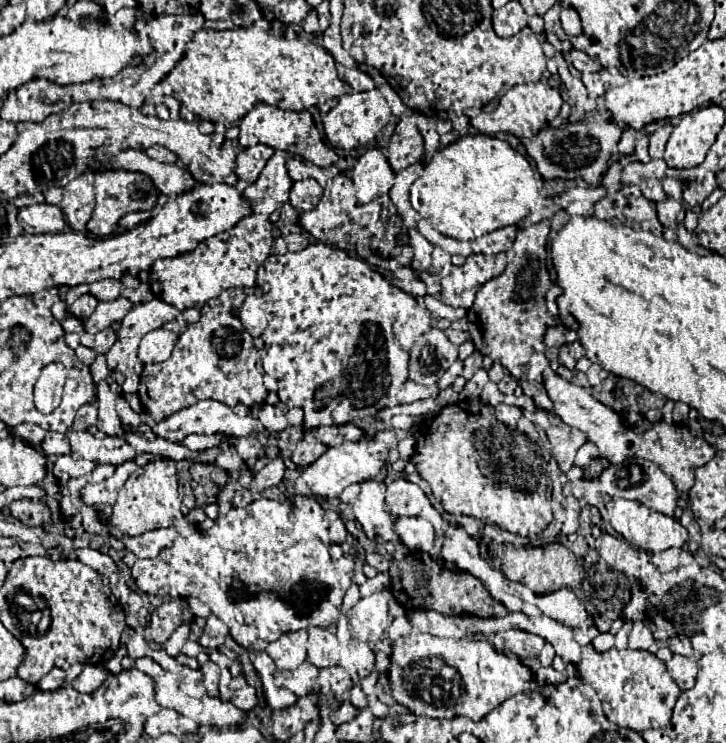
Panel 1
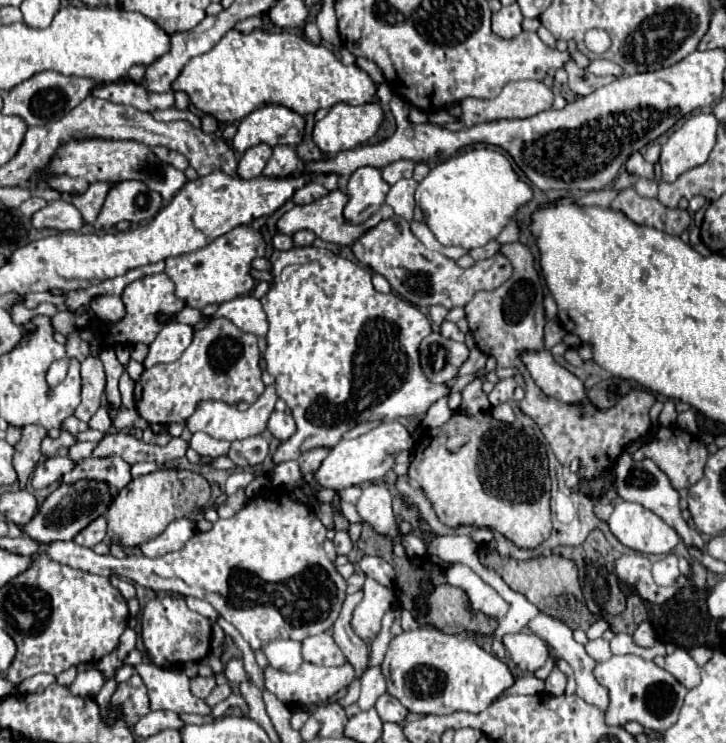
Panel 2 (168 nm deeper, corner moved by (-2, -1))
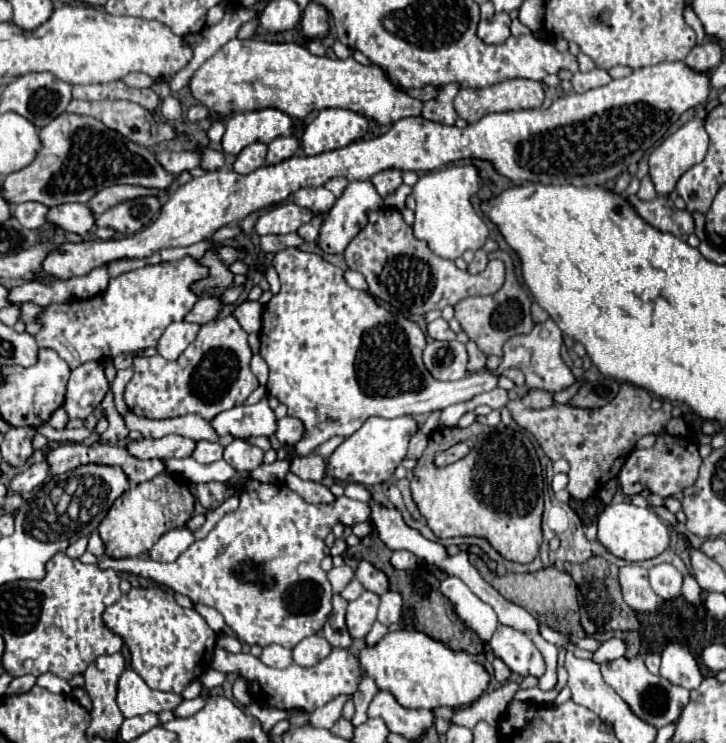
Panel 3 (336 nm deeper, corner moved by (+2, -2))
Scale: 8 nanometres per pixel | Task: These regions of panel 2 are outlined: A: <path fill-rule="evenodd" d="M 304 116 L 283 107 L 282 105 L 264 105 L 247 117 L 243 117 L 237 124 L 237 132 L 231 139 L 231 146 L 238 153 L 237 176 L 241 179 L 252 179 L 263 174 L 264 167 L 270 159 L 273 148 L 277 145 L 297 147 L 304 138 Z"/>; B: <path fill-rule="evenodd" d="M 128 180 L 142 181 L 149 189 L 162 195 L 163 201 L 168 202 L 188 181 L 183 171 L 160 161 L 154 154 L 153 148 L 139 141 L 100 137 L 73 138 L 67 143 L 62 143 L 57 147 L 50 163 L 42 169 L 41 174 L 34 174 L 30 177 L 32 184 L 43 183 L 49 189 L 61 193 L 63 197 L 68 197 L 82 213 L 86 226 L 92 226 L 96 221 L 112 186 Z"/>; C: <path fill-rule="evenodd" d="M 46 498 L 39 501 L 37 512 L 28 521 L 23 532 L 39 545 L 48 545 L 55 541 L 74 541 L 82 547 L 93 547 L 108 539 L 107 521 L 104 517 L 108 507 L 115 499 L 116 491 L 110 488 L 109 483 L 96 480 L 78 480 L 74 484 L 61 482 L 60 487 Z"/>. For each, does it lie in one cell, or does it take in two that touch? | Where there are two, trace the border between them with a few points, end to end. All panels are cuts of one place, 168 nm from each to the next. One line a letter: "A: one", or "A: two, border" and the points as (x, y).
A: two, border (272, 148), (268, 144), (260, 142), (248, 147), (239, 155)
B: two, border (113, 184), (105, 181), (94, 181), (80, 194), (68, 197)
C: two, border (103, 516), (92, 520), (73, 540)

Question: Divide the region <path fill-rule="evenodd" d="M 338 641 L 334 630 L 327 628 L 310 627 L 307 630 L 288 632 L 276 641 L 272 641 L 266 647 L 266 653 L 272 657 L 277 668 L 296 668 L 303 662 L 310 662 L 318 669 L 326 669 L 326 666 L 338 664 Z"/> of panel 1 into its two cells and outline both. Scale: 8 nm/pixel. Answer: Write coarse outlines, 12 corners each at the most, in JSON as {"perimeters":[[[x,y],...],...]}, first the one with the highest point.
{"perimeters":[[[307,629],[307,660],[318,669],[338,664],[334,630]],[[307,630],[288,632],[266,647],[277,668],[307,660]]]}

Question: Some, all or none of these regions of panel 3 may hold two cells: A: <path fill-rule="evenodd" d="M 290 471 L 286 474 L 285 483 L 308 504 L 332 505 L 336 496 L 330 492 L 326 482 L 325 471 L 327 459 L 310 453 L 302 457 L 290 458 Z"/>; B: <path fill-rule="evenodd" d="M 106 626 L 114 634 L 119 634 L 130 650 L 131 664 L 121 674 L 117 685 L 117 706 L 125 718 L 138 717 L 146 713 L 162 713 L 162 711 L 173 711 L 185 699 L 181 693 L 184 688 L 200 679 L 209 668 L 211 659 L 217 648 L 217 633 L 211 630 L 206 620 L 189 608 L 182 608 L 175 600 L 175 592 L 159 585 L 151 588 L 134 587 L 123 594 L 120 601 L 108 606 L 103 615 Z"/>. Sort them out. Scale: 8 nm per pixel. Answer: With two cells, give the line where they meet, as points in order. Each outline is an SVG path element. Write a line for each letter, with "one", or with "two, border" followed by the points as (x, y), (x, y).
A: two, border (290, 471), (303, 479), (325, 480)
B: two, border (130, 665), (152, 688), (174, 691), (180, 694)

